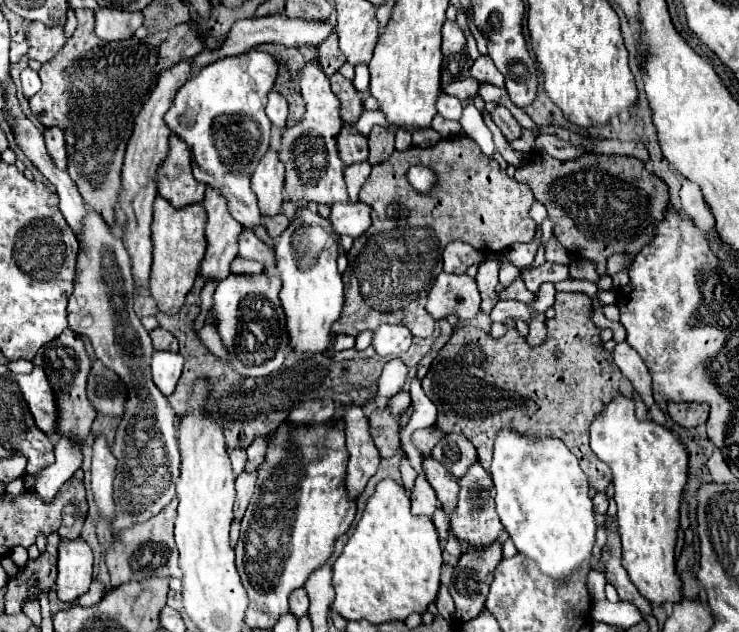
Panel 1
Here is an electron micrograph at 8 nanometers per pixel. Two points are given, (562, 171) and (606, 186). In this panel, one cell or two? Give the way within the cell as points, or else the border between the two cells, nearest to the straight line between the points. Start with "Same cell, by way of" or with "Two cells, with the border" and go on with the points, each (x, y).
Same cell, by way of (595, 169)

